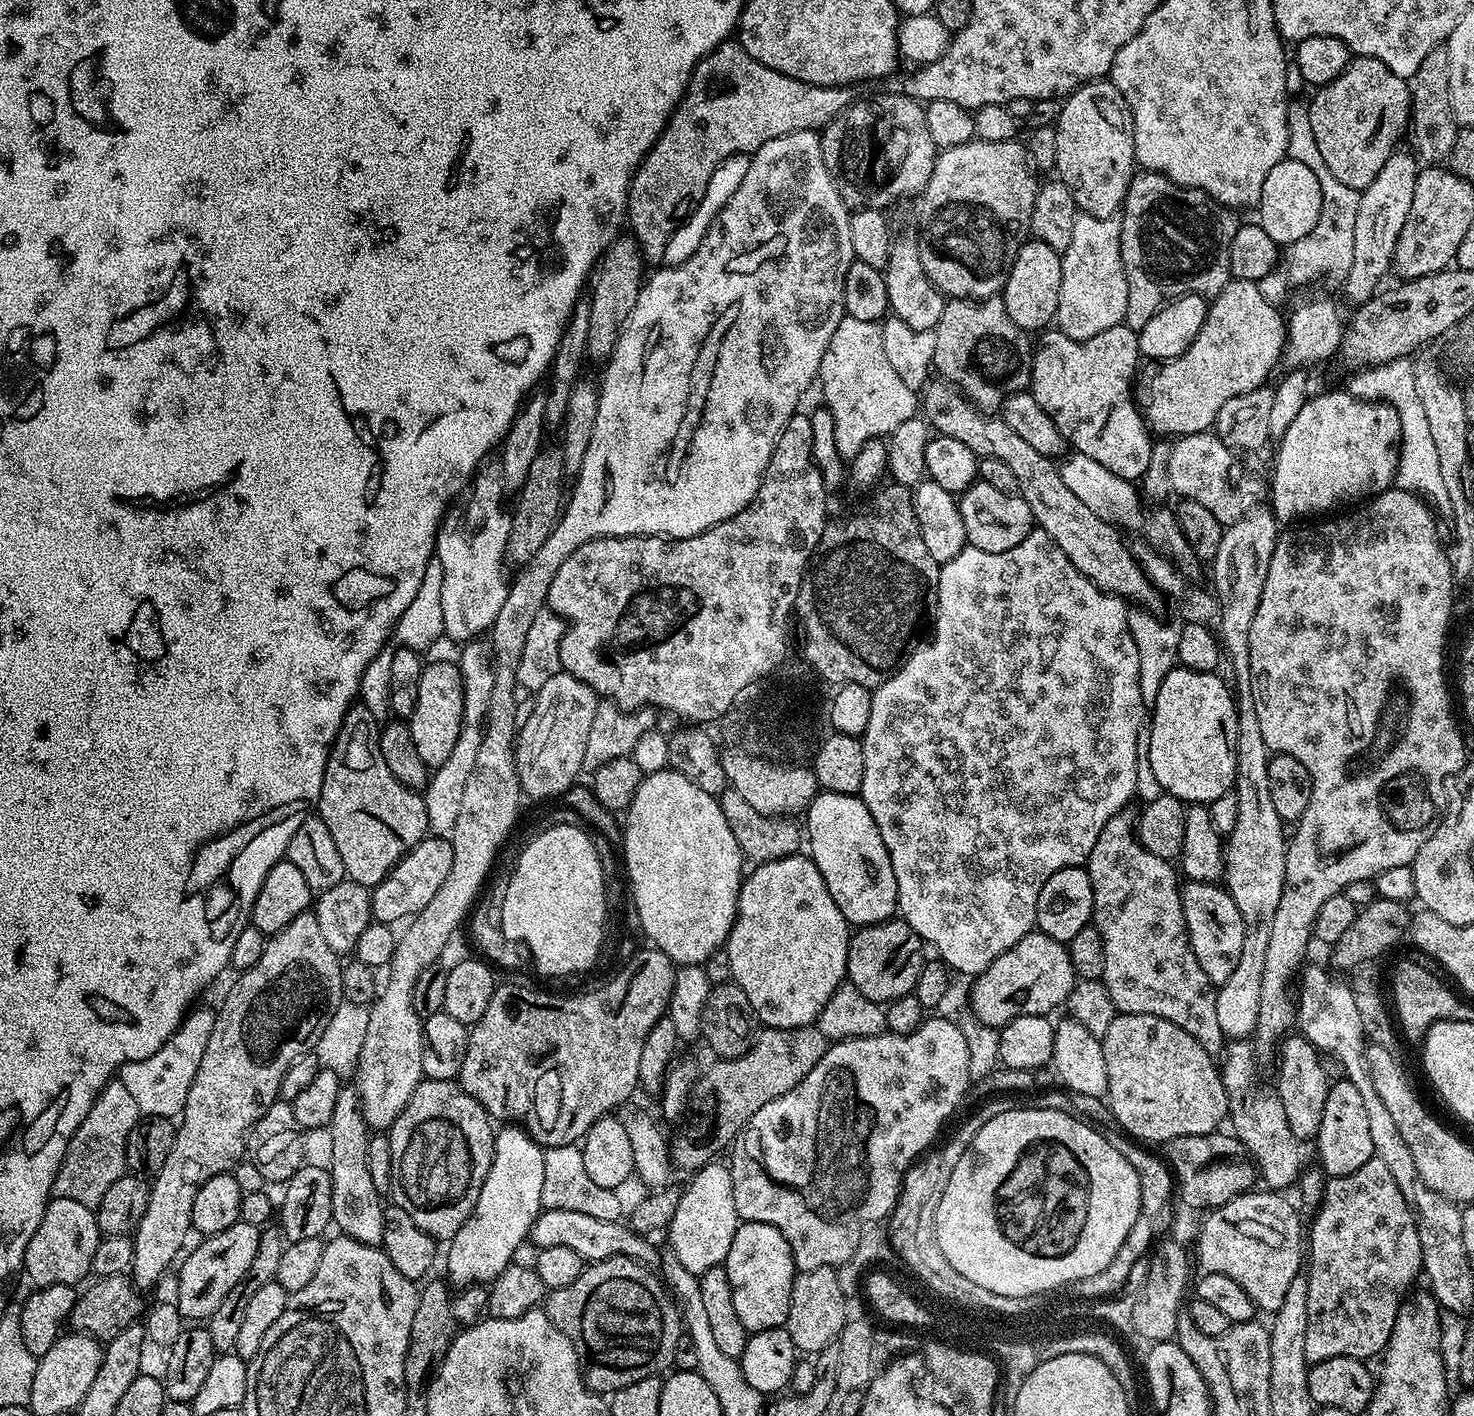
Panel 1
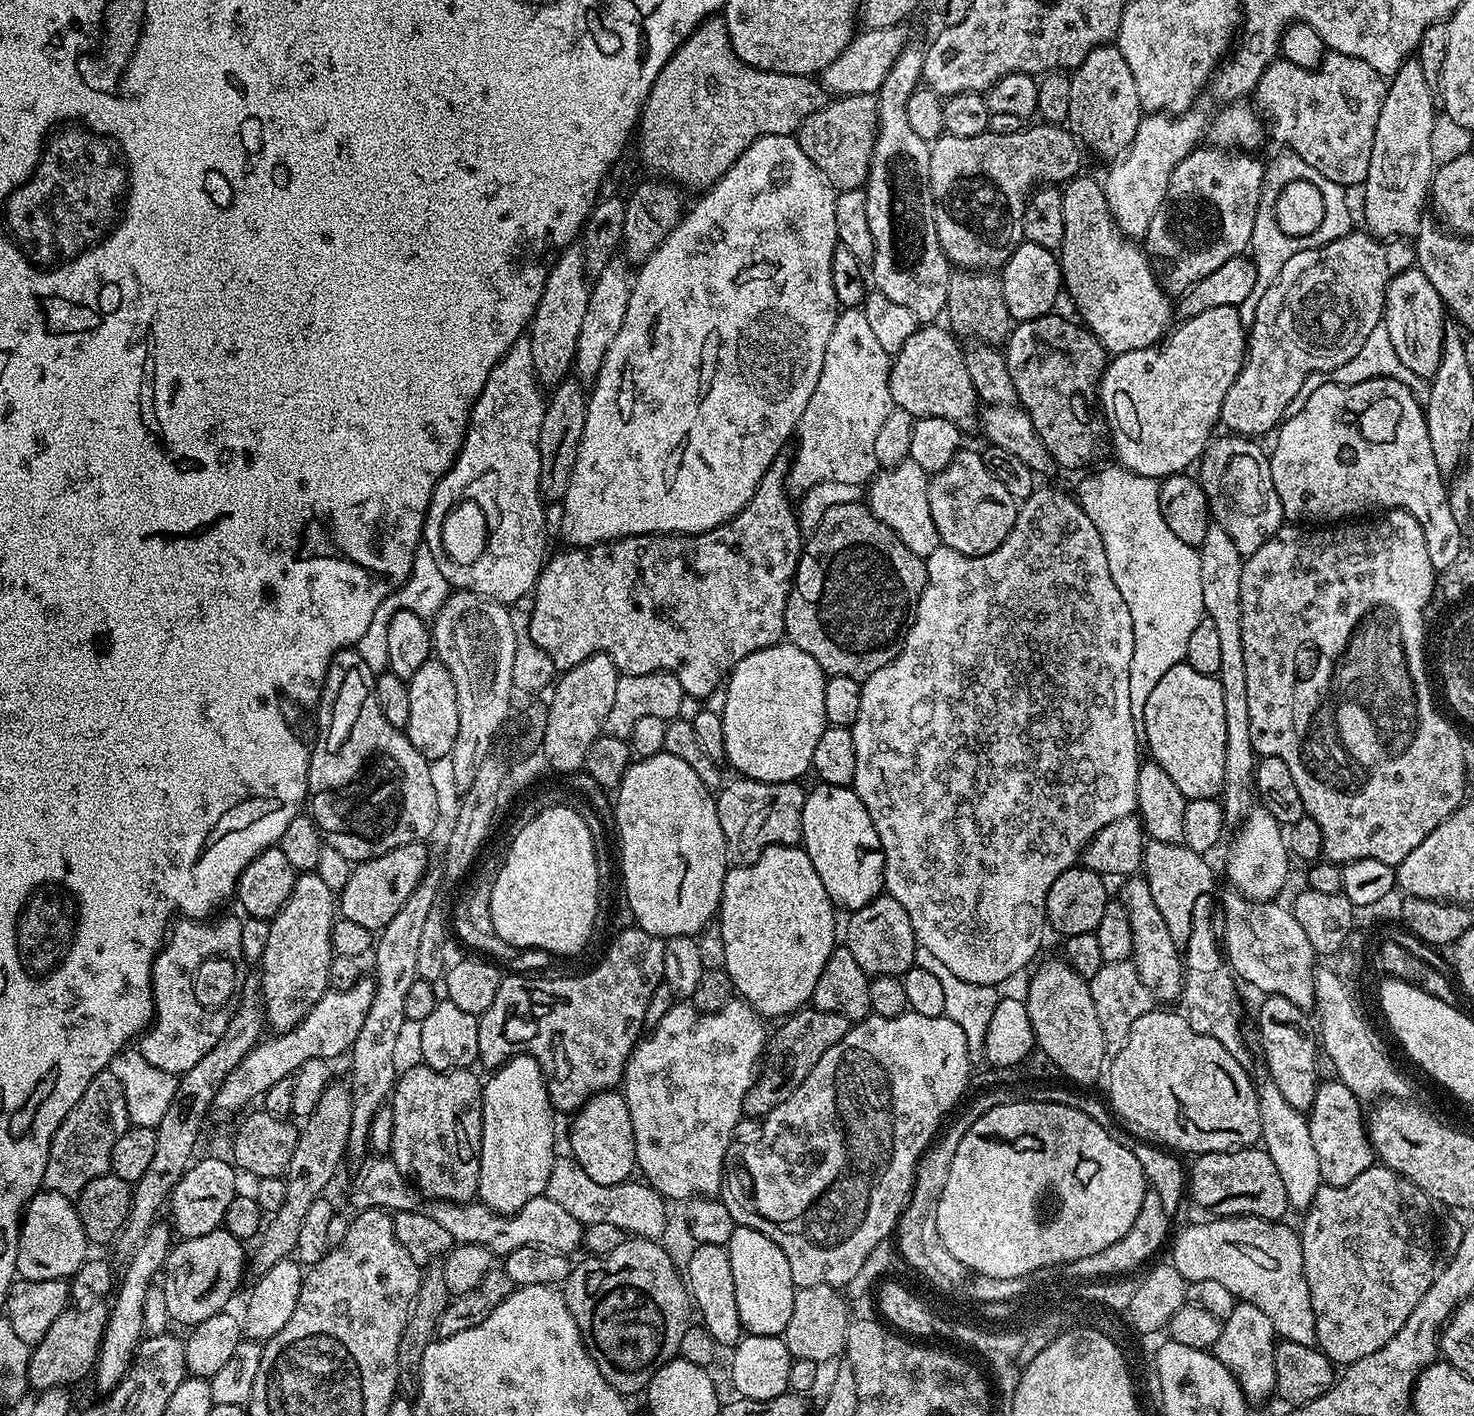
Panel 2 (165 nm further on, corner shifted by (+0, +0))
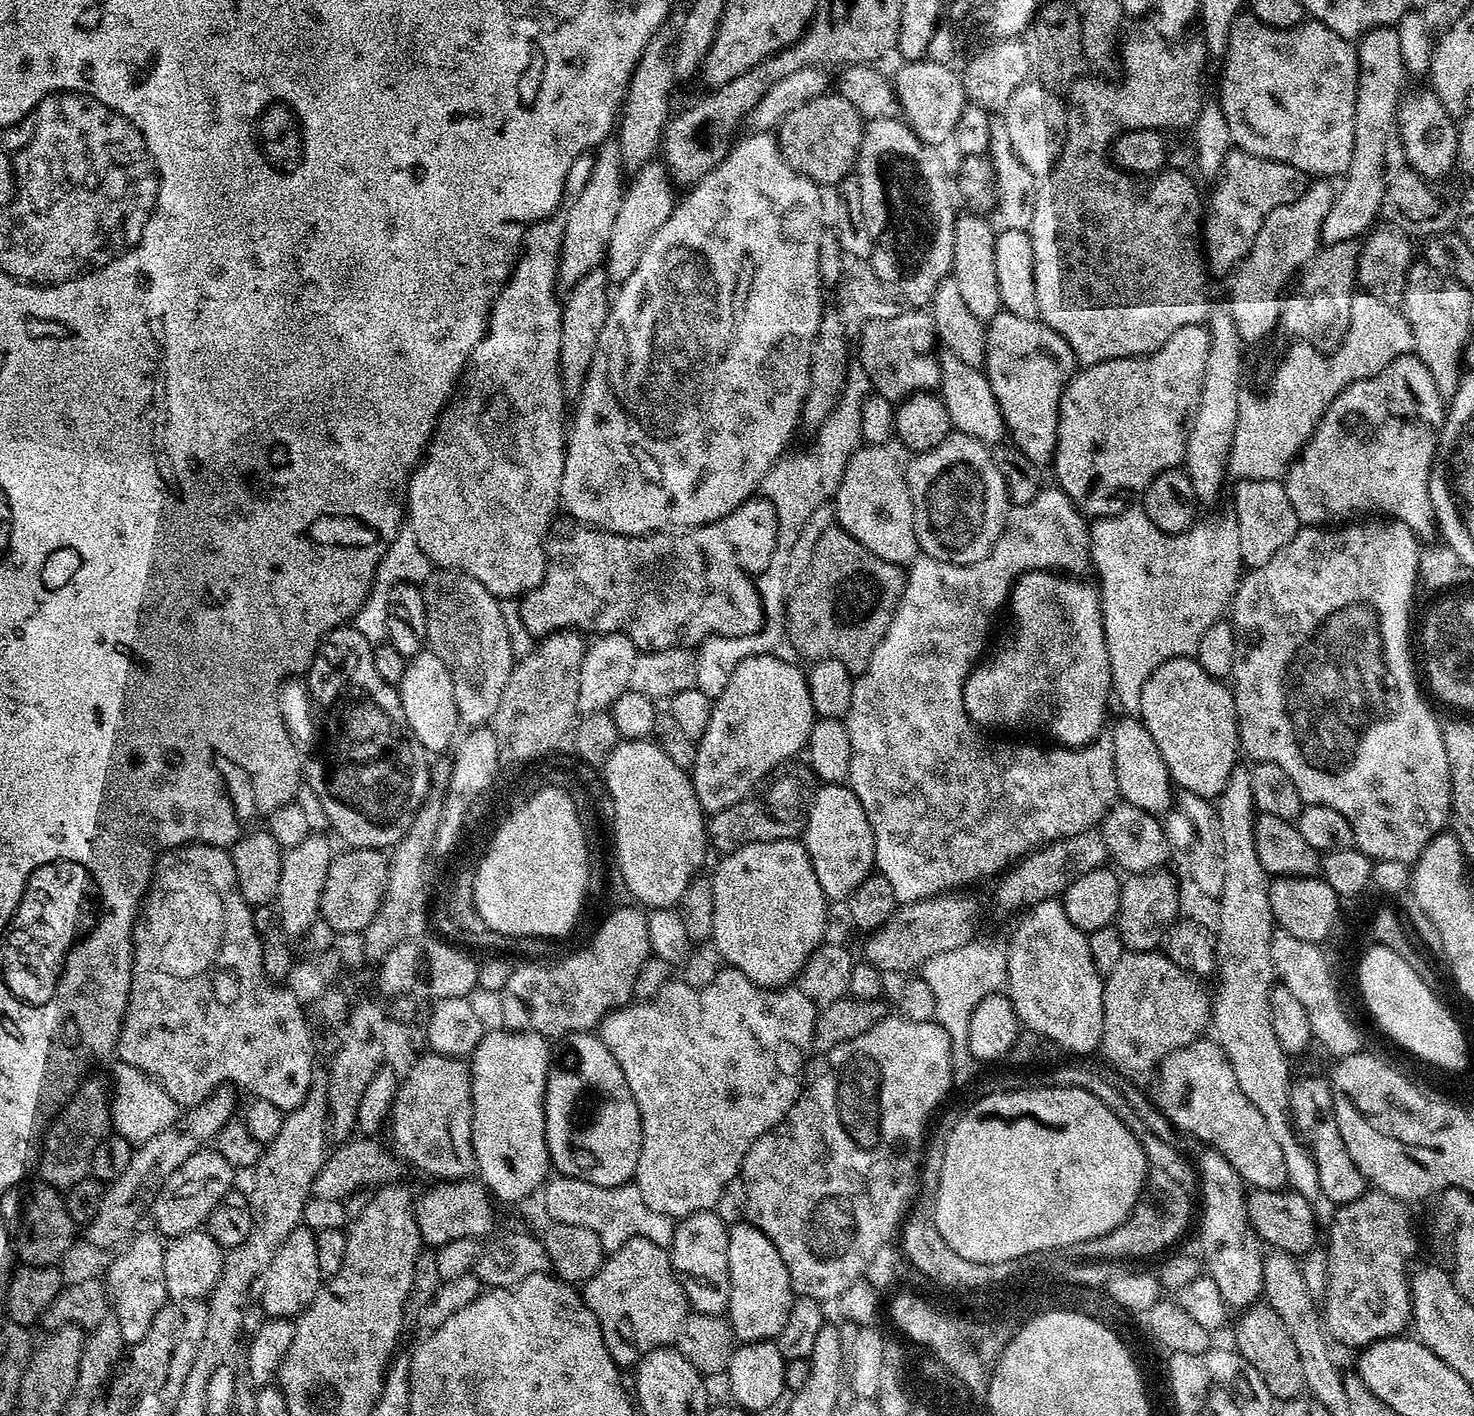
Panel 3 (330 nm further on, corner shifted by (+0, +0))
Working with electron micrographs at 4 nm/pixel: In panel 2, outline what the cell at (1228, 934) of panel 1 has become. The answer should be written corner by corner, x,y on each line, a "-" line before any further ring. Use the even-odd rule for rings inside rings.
1148,840
1144,845
1142,875
1150,886
1150,895
1158,905
1158,910
1162,910
1162,919
1170,930
1170,938
1174,938
1177,946
1184,945
1190,938
1190,926
1194,922
1194,902
1215,893
1216,876
1204,860
1207,859
1201,853
1190,850
1184,843

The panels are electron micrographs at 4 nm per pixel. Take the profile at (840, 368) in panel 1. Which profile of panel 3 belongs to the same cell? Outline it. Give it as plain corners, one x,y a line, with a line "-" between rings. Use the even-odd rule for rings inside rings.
860,366
848,369
848,379
844,381
844,391
835,410
827,420
819,425
820,437
809,452
785,454
773,464
770,471
762,478
758,492
774,506
778,514
778,538
776,549
772,555
770,566
765,572
755,577
756,588
760,591
760,601
764,604
764,625
760,631
745,636
707,636
695,653
696,687
702,694
713,698
726,690
726,682
730,682
730,674
738,670
740,662
746,662
751,656
766,656
777,651
776,647
786,640
788,617
786,601
790,596
788,567
792,561
792,551
803,534
803,528
810,522
814,510
829,503
835,497
838,486
842,482
842,474
850,462
850,458
861,447
860,427
862,426
862,408
870,395
868,376

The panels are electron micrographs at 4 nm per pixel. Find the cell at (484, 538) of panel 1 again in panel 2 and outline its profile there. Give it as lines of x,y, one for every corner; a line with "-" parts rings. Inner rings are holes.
521,338
490,370
486,386
478,394
468,418
468,433
456,461
432,491
432,501
424,519
423,543
442,569
442,575
453,589
473,592
512,606
515,600
529,595
546,563
544,547
548,544
548,528
544,525
546,501
540,494
540,455
538,434
542,430
546,392
534,370
530,342

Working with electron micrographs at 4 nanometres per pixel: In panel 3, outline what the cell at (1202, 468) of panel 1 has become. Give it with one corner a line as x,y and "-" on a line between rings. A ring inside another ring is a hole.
1245,480
1239,481
1240,489
1236,492
1236,524
1235,536
1240,543
1240,559
1249,569
1266,566
1284,546
1290,543
1300,531
1302,525
1294,506
1290,506
1288,492
1280,480

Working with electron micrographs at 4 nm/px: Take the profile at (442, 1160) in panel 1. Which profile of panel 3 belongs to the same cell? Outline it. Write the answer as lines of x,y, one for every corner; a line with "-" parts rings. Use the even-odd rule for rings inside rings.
422,1055
402,1077
390,1117
395,1155
437,1181
467,1180
476,1172
472,1149
472,1074
463,1059

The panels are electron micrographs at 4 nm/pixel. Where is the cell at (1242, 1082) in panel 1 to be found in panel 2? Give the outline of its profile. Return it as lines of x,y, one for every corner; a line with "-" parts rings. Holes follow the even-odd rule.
1228,966
1218,972
1190,972
1184,970
1184,989
1180,992
1179,1011
1190,1022
1190,1030
1214,1037
1238,1063
1247,1065
1248,1048
1244,1045
1244,1032
1240,1029
1240,1006
1236,1002
1234,973
-
1233,980
1233,981
1232,981

